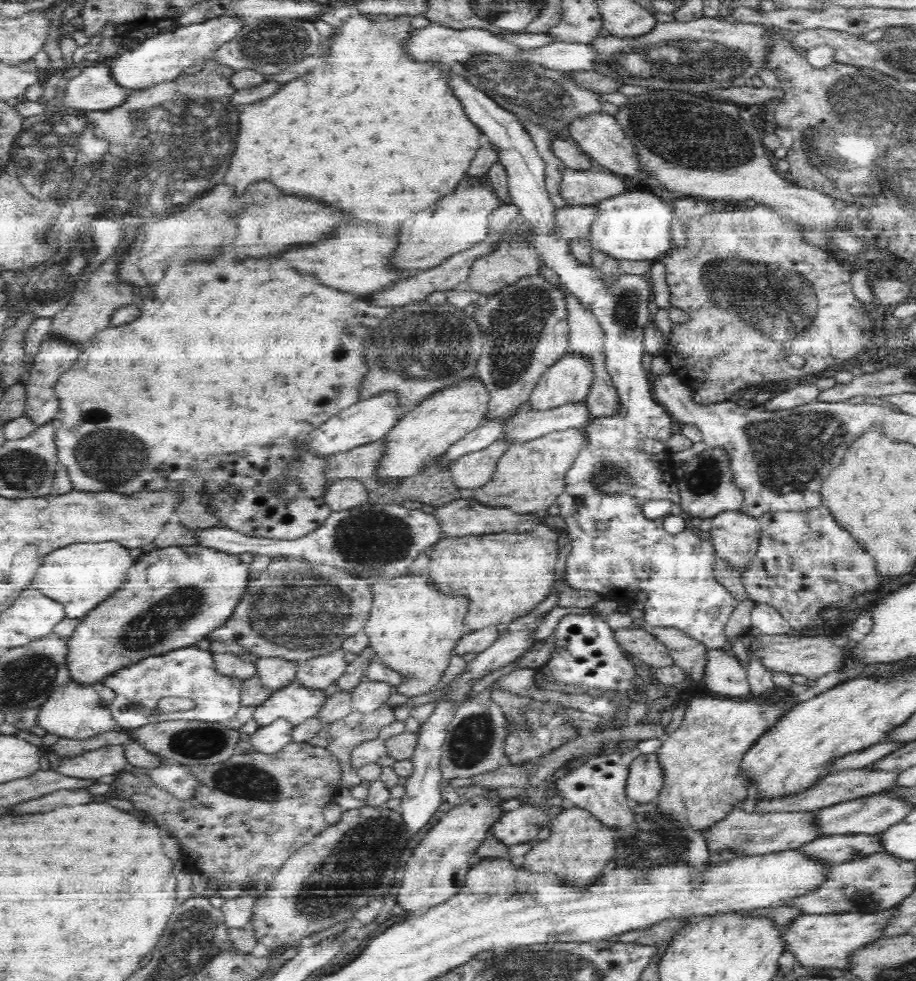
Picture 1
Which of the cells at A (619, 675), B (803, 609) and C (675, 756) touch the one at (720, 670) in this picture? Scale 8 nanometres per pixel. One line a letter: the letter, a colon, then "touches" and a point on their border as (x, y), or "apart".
A: apart
B: apart
C: touches (731, 698)

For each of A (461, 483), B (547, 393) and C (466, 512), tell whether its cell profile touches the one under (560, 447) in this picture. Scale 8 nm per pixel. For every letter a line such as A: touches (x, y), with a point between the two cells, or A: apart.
A: touches (495, 465)
B: apart
C: touches (509, 508)

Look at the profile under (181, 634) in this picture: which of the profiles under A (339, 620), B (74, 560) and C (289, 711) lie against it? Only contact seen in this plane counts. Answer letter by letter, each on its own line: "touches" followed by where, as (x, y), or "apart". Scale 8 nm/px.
A: touches (232, 610)
B: touches (111, 594)
C: apart

